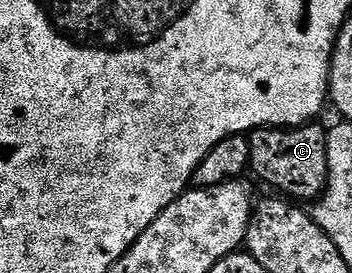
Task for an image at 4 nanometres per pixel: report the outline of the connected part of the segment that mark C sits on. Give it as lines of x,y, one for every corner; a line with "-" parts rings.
314,121
306,123
304,127
259,127
256,131
248,132
247,138
249,148
251,149
251,157
249,158
249,166
252,174
257,174
263,182
269,187
274,187
274,192
280,193
282,196
288,197
293,201
305,201
301,199
309,199
308,201
316,201
325,194
325,186
329,183
329,162
327,161
327,131
323,126
320,127
320,122

